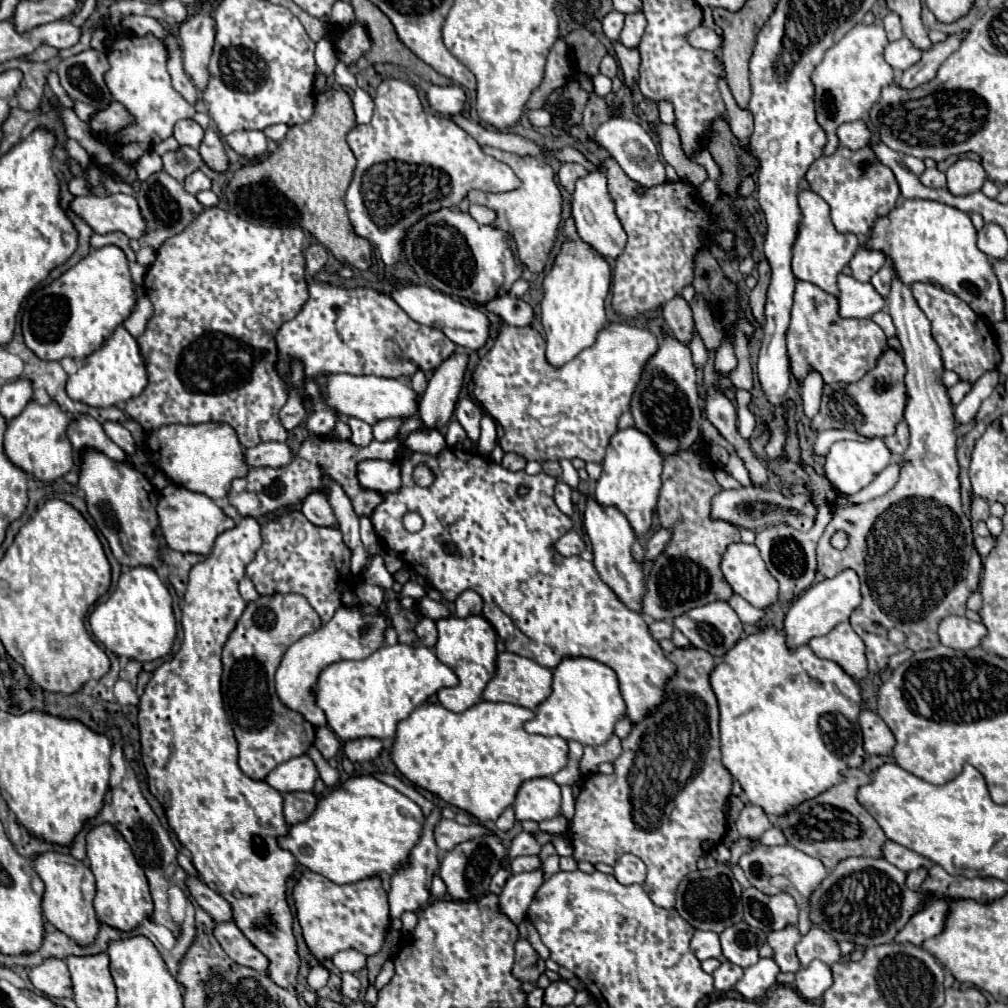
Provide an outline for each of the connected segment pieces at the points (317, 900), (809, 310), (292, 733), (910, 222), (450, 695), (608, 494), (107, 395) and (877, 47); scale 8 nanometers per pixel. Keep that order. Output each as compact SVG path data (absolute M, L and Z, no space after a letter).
M304 871L294 887L294 903L308 949L318 961L328 961L334 953L344 949L374 955L384 945L384 935L390 927L390 913L388 895L382 889L378 875L348 885L336 885L318 873Z
M798 281L794 291L792 321L786 333L788 357L792 373L802 381L808 373L808 363L822 373L826 383L854 383L862 379L874 365L880 353L888 347L884 331L872 319L844 319L838 315L838 299L824 293L820 287Z
M296 593L290 595L270 595L270 597L258 597L254 603L248 603L240 621L236 623L234 631L230 633L224 651L222 651L222 697L224 697L224 709L226 715L234 727L236 733L236 741L238 741L238 765L240 769L256 781L266 779L266 775L280 763L292 759L292 757L300 757L306 753L306 749L310 747L310 743L314 741L312 735L312 727L300 713L284 707L274 691L274 671L280 665L282 653L284 649L288 649L294 641L298 641L300 637L316 631L320 627L320 617L316 615L316 611L310 607L310 603Z
M906 199L902 205L874 221L864 245L868 245L868 249L880 249L880 253L890 259L894 273L904 281L904 285L932 281L932 285L938 285L966 301L982 319L990 323L1006 321L1000 283L988 257L976 247L976 229L968 213L938 201Z
M456 615L442 617L442 619L436 619L436 627L438 627L438 643L434 647L434 655L444 665L448 665L456 673L456 677L460 679L458 687L438 691L438 701L446 709L450 709L454 713L462 713L482 699L480 695L482 695L486 683L494 675L494 669L496 669L496 631L482 615L472 615L472 617L464 617L464 619L460 619Z
M636 427L618 429L608 443L606 457L602 463L602 475L596 483L594 497L602 505L616 505L634 527L636 535L644 535L650 529L654 507L660 491L662 475L662 453L652 445L652 439L646 433L640 433Z
M122 325L114 329L112 337L92 355L84 359L84 365L66 383L68 397L74 401L88 403L92 407L112 407L132 397L138 397L148 383L146 359L140 353L136 337L132 337Z
M858 23L824 53L822 63L814 69L812 83L816 87L816 119L828 133L824 155L832 155L838 147L836 129L842 123L866 117L870 107L880 99L882 87L894 81L894 69L884 61L882 55L886 45L888 39L882 25Z

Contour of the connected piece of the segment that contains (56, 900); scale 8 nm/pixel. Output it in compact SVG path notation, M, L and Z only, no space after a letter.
M52 851L38 855L34 861L34 869L46 885L42 897L42 909L48 923L52 923L62 933L68 933L68 937L72 937L72 941L76 941L78 945L92 945L100 929L100 921L96 919L94 905L92 905L96 895L96 883L92 871L72 855L62 855Z

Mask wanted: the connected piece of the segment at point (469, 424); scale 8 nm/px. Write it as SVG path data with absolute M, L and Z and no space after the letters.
M460 401L456 405L456 419L460 421L460 425L464 427L464 431L468 433L468 439L472 443L478 443L480 439L480 417L482 417L482 411L476 407L476 403L470 403L470 401Z

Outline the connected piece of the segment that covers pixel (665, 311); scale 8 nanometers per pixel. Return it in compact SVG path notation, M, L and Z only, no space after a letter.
M676 295L672 301L666 301L662 305L662 317L666 319L668 327L672 329L674 337L682 343L688 343L692 337L692 309L688 305L686 299L682 299L682 295Z

